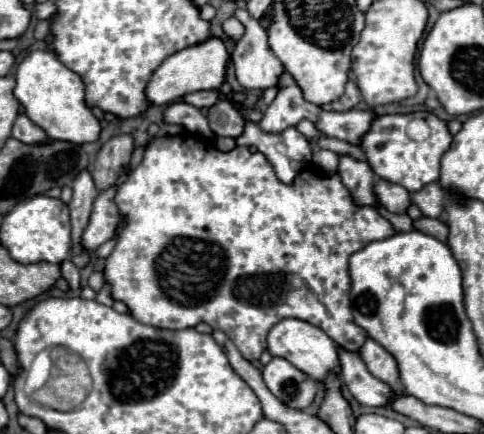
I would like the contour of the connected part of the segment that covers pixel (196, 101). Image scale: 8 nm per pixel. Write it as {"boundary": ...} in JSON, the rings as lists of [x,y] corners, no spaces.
{"boundary":[[[207,90],[207,92],[193,92],[193,94],[187,94],[183,98],[187,104],[195,106],[195,108],[209,108],[217,102],[217,92],[213,90]]]}

